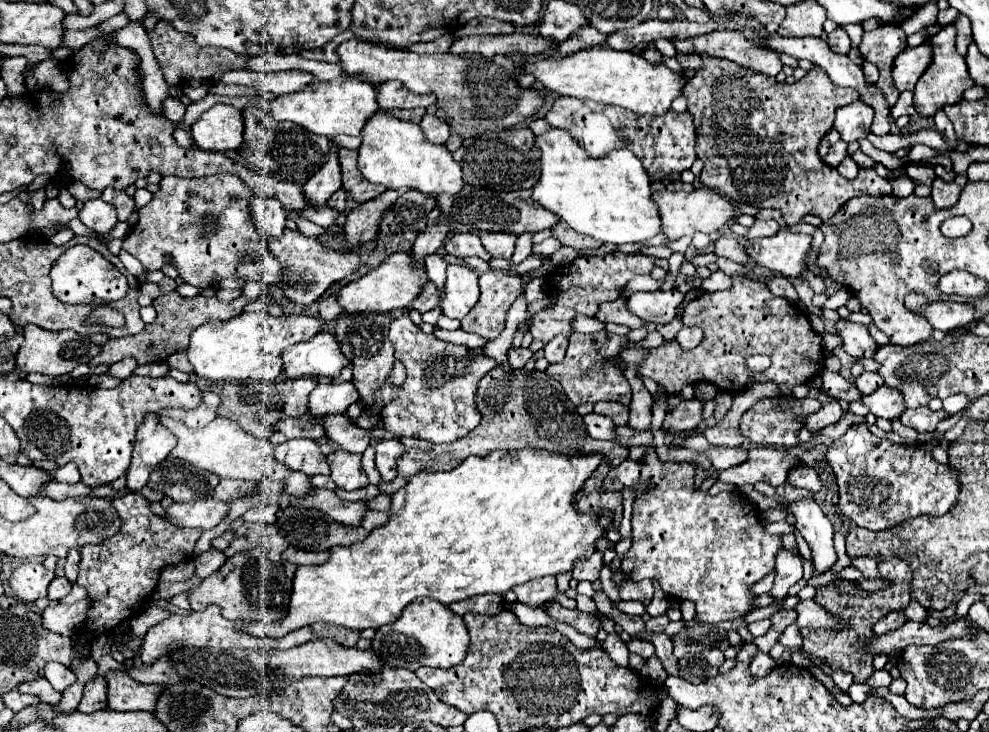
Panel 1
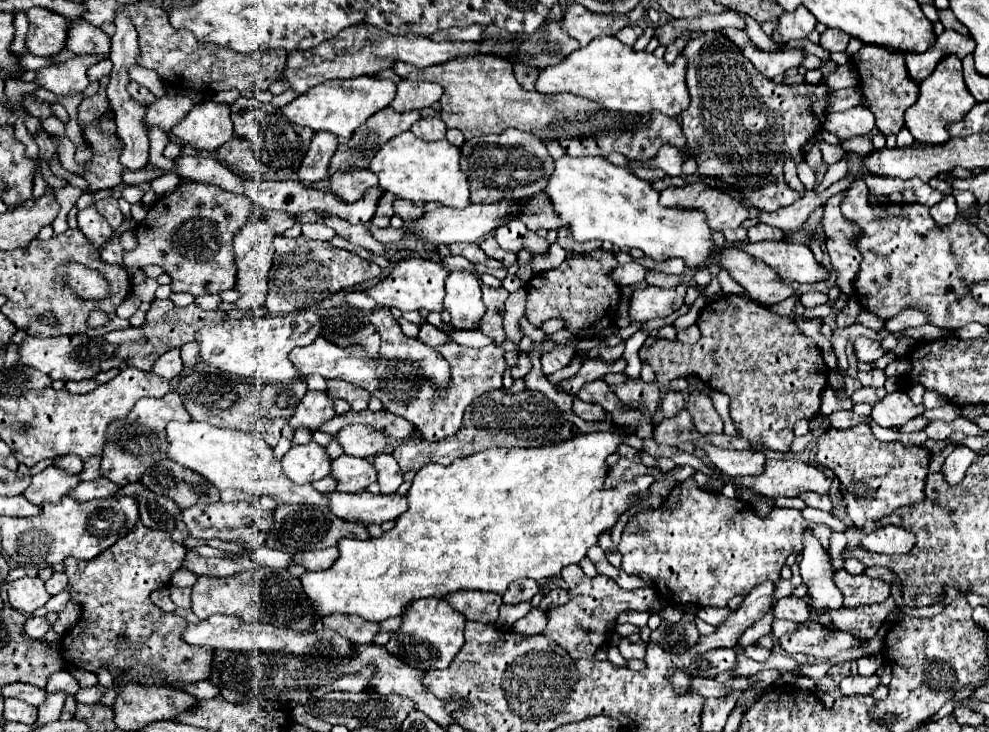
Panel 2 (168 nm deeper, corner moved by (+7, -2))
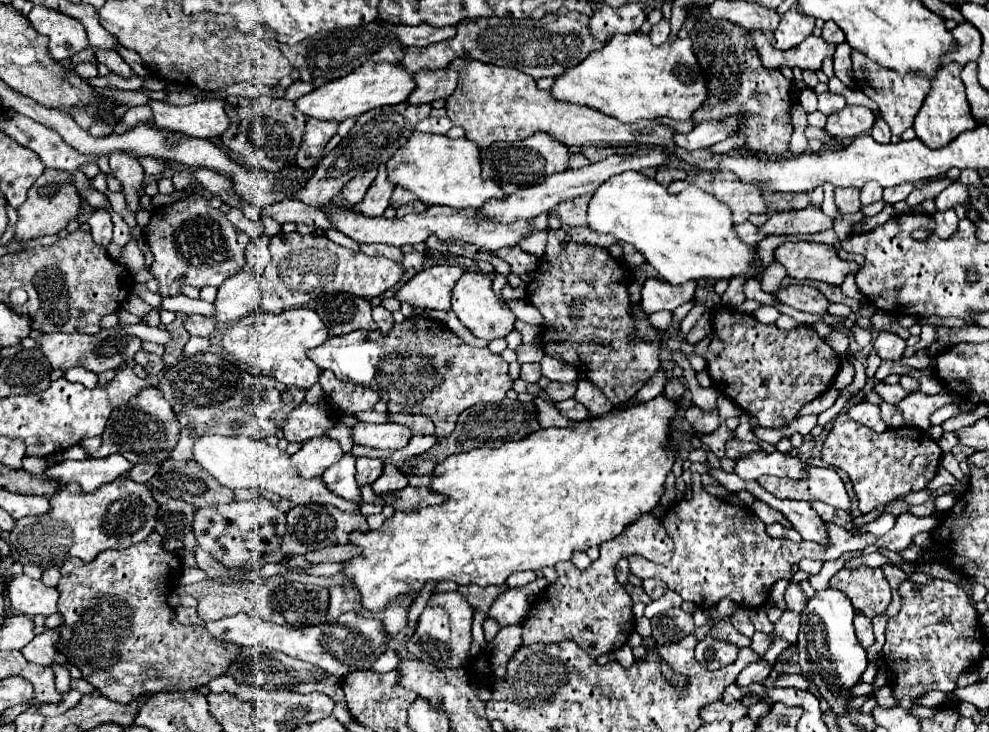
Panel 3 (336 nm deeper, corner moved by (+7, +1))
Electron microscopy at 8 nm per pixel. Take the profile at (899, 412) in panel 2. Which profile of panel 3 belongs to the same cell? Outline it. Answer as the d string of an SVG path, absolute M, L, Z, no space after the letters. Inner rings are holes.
M942 391L938 395L926 395L926 393L910 393L900 403L896 403L896 409L902 413L908 427L916 427L926 431L930 427L930 415L938 411L946 403L954 403L958 397L950 391Z

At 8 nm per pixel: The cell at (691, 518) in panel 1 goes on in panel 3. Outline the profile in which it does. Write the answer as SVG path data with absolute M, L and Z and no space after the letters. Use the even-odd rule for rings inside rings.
M694 473L692 497L678 501L662 519L666 533L674 541L672 563L652 563L642 555L630 555L628 561L634 575L642 579L662 579L668 589L676 591L684 601L692 601L700 609L716 605L722 597L730 597L742 607L760 607L768 601L770 587L778 579L790 579L792 565L804 557L816 561L834 561L842 553L862 551L866 545L886 547L900 553L912 545L912 539L918 533L932 531L934 523L938 523L938 517L916 517L906 513L896 519L896 525L884 537L876 537L872 533L852 535L834 523L824 523L828 545L814 541L794 543L786 537L774 539L766 533L766 525L748 507L730 505L728 501L720 501L718 497L706 493L700 483L700 475Z

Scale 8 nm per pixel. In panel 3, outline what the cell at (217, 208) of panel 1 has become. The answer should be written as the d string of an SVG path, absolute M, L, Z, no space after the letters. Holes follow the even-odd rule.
M190 195L172 205L156 207L148 227L144 229L146 243L154 255L150 273L160 281L160 295L180 295L182 285L220 287L238 267L248 247L248 235L234 227L220 209L210 207L202 195Z

